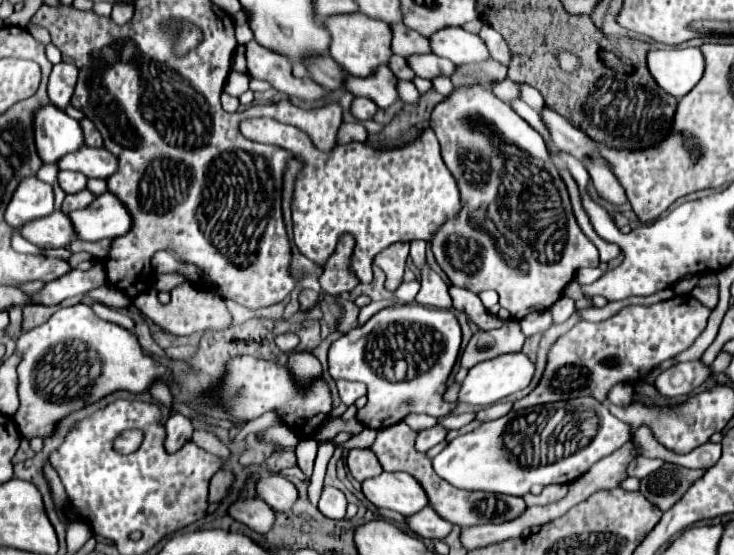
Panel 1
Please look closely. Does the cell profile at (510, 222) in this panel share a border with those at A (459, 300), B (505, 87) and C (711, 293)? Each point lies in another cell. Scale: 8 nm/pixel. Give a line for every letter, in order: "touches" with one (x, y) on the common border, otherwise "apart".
A: touches (464, 288)
B: touches (497, 96)
C: apart

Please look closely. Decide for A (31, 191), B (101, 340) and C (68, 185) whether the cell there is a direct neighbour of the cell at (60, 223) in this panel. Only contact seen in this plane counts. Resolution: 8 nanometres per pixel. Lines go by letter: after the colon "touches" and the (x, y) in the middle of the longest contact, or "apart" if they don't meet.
A: touches (36, 218)
B: apart
C: apart

